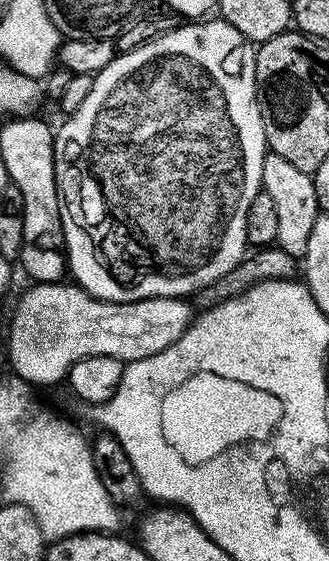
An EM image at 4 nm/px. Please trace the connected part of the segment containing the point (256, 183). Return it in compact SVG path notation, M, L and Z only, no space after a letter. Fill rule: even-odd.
M200 19L195 23L180 23L176 28L161 33L159 37L148 41L144 45L140 45L136 49L130 50L128 53L120 53L116 55L107 67L95 74L92 82L92 90L90 95L86 95L82 107L78 107L78 111L74 111L67 118L68 121L61 129L57 128L54 133L54 144L58 154L58 161L63 166L62 173L68 176L68 181L72 185L81 185L81 189L73 195L72 201L65 200L63 202L60 218L62 219L62 227L64 228L64 247L66 250L66 265L73 273L75 284L81 287L93 287L92 285L140 285L138 291L140 297L175 297L177 299L191 298L191 293L198 294L206 290L216 280L221 279L227 272L235 269L246 256L246 246L248 245L248 208L254 198L262 192L262 167L264 166L264 158L269 152L268 140L266 139L266 131L264 130L264 115L260 112L260 99L258 96L258 86L256 84L256 49L253 42L248 41L238 32L233 25L223 19L215 19L216 21L208 21L212 19ZM88 168L92 168L92 173L96 176L96 181L84 177L88 173Z

